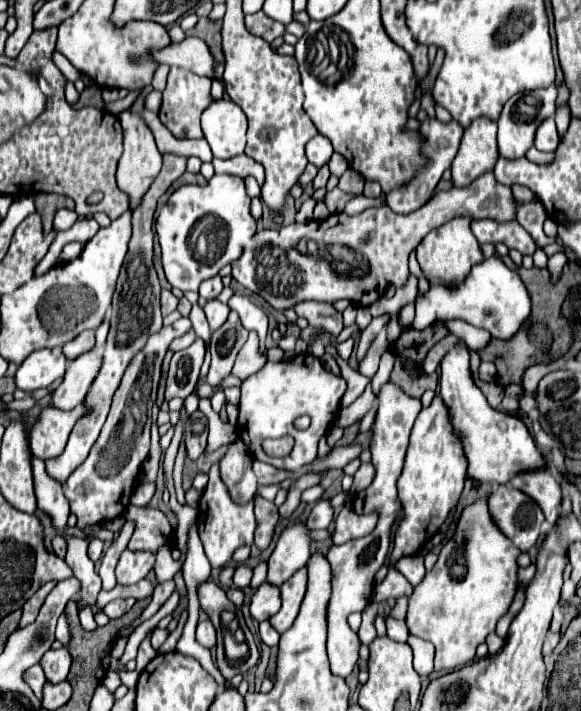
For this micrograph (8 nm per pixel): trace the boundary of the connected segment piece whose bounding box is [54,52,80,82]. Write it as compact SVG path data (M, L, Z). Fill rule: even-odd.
M54 52L54 62L58 64L58 68L64 72L64 76L70 80L70 82L76 82L76 80L80 80L80 72L60 54L60 52Z

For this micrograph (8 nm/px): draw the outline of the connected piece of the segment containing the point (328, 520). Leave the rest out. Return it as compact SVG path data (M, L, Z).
M318 500L308 516L310 530L326 530L334 522L334 508L330 500Z

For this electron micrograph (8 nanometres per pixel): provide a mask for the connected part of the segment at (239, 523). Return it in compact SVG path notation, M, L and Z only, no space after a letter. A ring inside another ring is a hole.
M218 462L212 464L208 476L210 476L208 486L198 504L198 532L200 532L200 540L204 544L204 550L206 550L206 556L212 564L212 568L224 568L232 562L232 554L236 548L252 544L256 520L254 520L254 510L248 510L246 506L234 504L230 500L228 490L220 478Z

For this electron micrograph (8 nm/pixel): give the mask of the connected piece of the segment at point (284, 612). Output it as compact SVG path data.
M300 568L290 580L286 580L286 584L280 586L282 592L282 608L278 614L274 614L270 618L272 628L276 628L276 632L284 634L296 620L304 592L306 592L306 568Z

